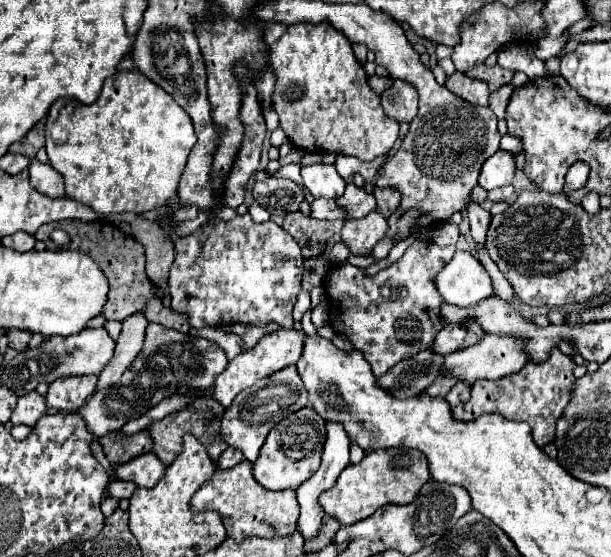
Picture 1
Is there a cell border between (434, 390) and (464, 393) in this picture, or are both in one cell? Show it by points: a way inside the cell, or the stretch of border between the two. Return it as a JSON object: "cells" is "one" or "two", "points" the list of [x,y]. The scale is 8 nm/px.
{"cells":"two","points":[[446,397],[448,395],[448,392],[450,392],[450,390],[459,381]]}

